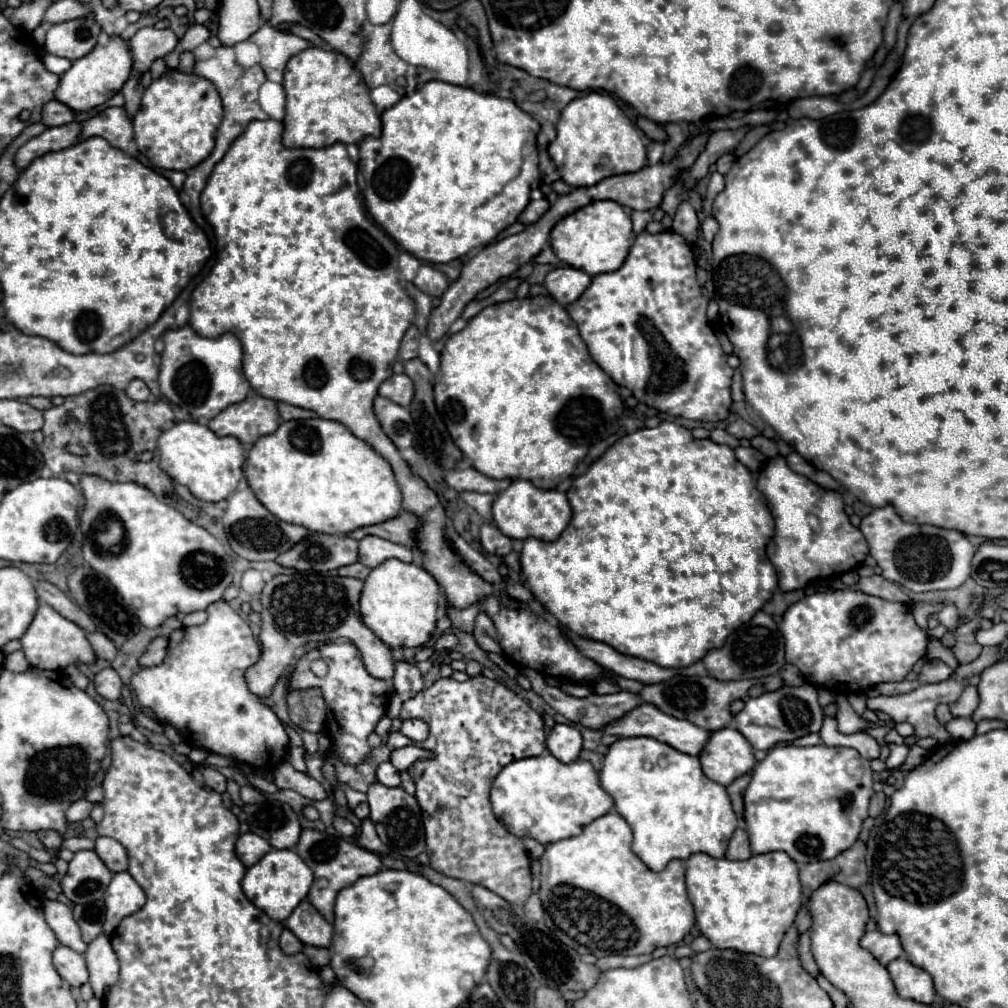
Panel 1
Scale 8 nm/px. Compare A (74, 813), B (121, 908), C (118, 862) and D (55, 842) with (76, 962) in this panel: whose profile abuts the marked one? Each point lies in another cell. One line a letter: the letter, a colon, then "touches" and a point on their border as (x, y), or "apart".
A: apart
B: apart
C: apart
D: apart

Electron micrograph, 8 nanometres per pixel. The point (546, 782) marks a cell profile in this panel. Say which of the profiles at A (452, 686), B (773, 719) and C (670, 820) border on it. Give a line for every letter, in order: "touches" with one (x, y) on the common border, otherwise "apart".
A: touches (490, 799)
B: apart
C: touches (606, 790)

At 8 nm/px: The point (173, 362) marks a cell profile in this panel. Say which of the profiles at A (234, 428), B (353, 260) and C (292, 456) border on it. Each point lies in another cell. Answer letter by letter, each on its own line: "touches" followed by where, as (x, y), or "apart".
A: touches (228, 405)
B: touches (241, 347)
C: apart

